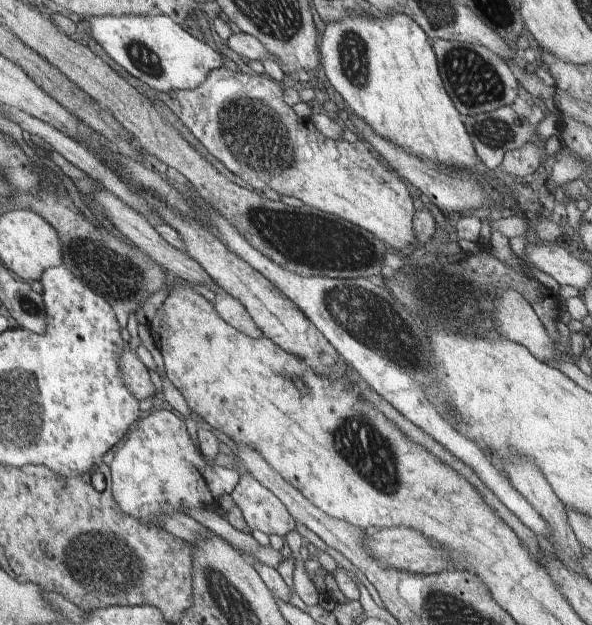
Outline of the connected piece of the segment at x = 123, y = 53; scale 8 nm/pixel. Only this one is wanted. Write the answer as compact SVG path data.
M93 16L89 20L97 43L133 77L160 93L194 90L209 72L222 67L221 55L193 39L171 16Z

